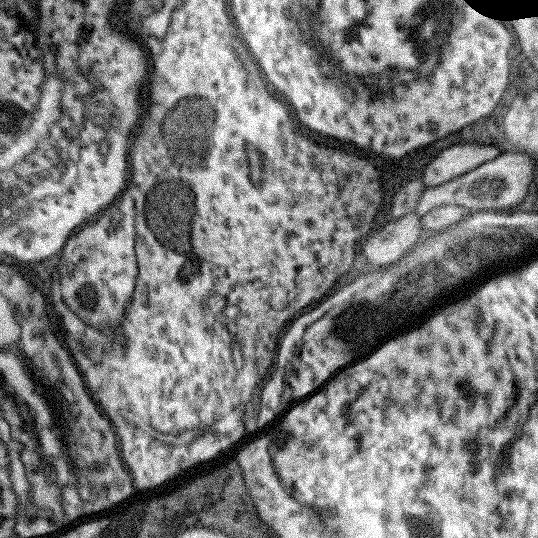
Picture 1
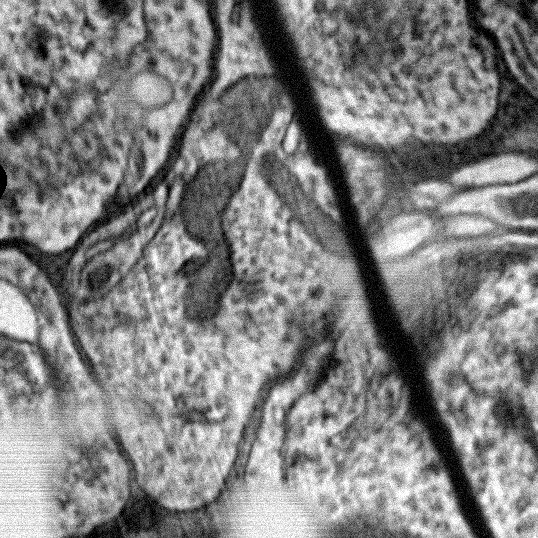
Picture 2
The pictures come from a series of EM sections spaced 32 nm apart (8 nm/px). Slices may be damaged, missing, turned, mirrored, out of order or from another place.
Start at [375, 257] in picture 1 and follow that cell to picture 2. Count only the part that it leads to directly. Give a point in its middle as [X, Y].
[409, 232]

